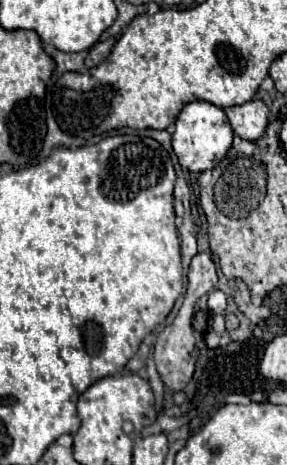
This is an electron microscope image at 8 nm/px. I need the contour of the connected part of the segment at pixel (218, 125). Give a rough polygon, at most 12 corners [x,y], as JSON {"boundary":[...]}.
{"boundary":[[210,102],[182,108],[172,148],[190,172],[214,168],[234,130]]}

